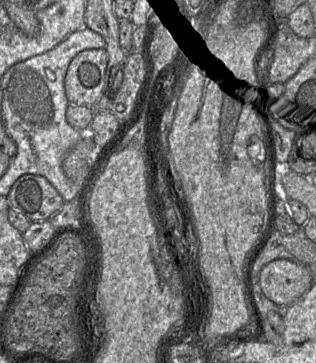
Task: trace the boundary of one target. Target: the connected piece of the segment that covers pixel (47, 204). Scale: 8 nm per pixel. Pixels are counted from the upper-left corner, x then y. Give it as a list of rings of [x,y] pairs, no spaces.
[[[25,174],[12,185],[8,194],[9,208],[26,216],[31,222],[49,220],[64,204],[53,185],[43,176]]]

